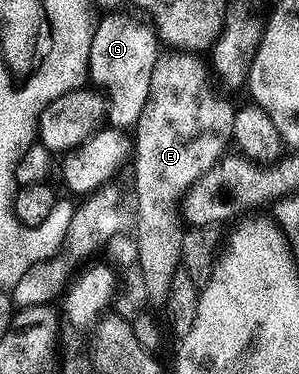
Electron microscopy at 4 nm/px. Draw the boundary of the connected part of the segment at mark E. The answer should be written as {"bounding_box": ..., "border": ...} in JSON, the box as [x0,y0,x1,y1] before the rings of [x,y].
{"bounding_box":[133,51,236,302],"border":[[[182,51],[160,52],[157,67],[153,69],[153,83],[149,89],[147,107],[139,116],[139,122],[133,126],[133,205],[137,210],[133,233],[139,236],[135,241],[135,257],[139,260],[138,276],[146,283],[147,296],[152,302],[166,302],[173,275],[183,260],[185,217],[181,212],[181,202],[188,191],[194,189],[199,180],[219,164],[219,160],[233,145],[231,136],[236,106],[218,97],[214,88],[216,89],[216,86],[209,76],[208,62],[202,56]]]}

